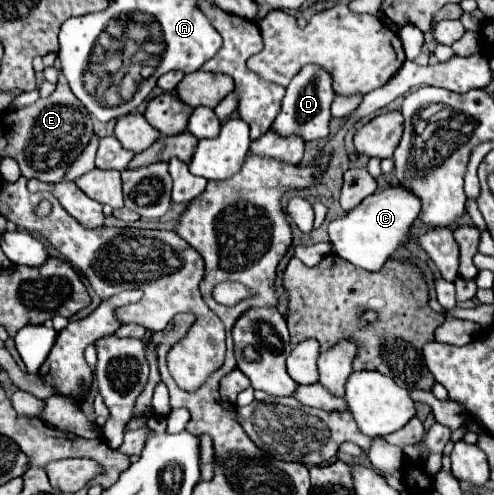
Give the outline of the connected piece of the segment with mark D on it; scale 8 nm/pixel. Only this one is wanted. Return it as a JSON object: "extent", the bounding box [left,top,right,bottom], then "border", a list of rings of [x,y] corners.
{"extent":[271,65,335,141],"border":[[[307,65],[303,67],[293,81],[287,87],[287,95],[283,97],[283,105],[281,111],[277,115],[277,119],[273,121],[271,131],[275,131],[281,137],[289,137],[289,135],[297,135],[303,141],[313,141],[313,139],[321,139],[327,137],[329,133],[329,121],[331,121],[331,101],[335,99],[335,93],[331,89],[331,75],[317,67],[317,65]]]}

